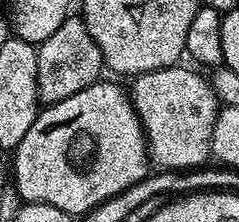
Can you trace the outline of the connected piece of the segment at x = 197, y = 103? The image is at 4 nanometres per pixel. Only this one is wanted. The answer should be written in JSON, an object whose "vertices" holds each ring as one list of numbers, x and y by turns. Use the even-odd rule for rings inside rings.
{"vertices":[[193,67,161,68,155,72,146,72,142,76,133,77,129,85,130,100,138,117,142,119,142,129,148,141,148,156,162,170,197,170,211,159,210,143,212,142,212,125,216,123,216,114,220,101,209,79,201,76]]}

